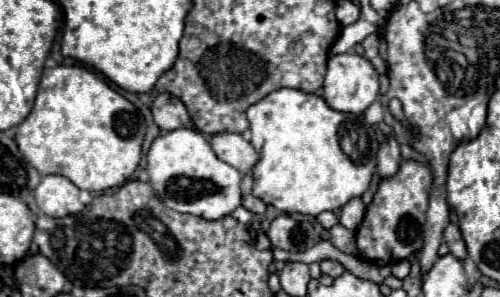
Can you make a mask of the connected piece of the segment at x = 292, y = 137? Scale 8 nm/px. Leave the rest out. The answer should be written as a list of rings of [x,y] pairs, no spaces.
[[[276,89],[256,105],[248,109],[250,121],[250,143],[258,153],[258,163],[252,167],[254,193],[266,205],[276,207],[284,213],[318,215],[322,211],[338,211],[352,197],[360,197],[372,179],[376,169],[378,139],[372,125],[364,123],[360,115],[348,115],[334,111],[318,95],[296,91],[296,89]]]

